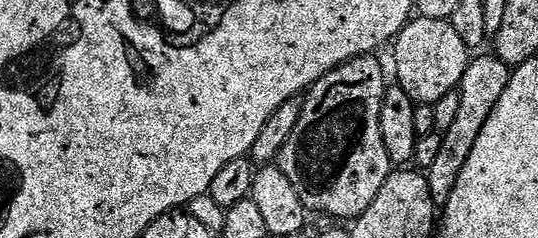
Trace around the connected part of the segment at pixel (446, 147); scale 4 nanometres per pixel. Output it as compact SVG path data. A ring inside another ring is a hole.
M493 54L474 58L464 67L461 81L457 87L459 100L453 118L442 133L439 154L435 162L427 169L427 179L430 184L431 198L436 207L446 207L452 188L455 187L457 176L472 151L477 136L487 123L492 108L499 102L503 91L508 86L511 68Z

